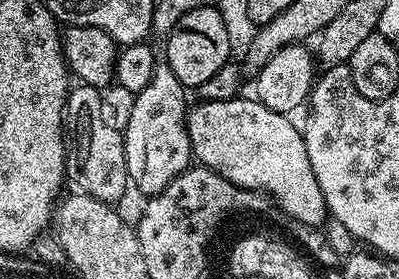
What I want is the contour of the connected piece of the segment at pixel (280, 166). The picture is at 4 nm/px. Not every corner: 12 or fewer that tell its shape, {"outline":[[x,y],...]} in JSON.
{"outline":[[255,98],[187,112],[198,165],[293,220],[329,216],[302,129]]}

